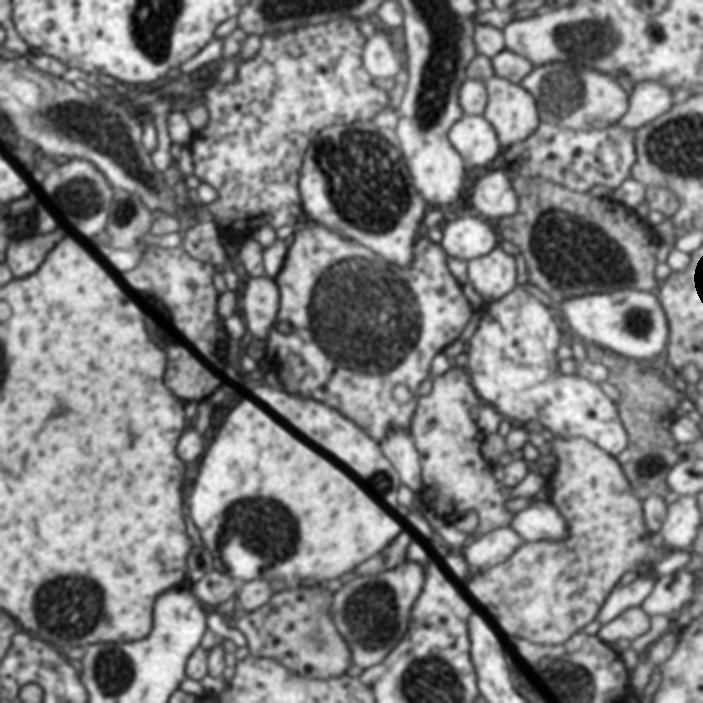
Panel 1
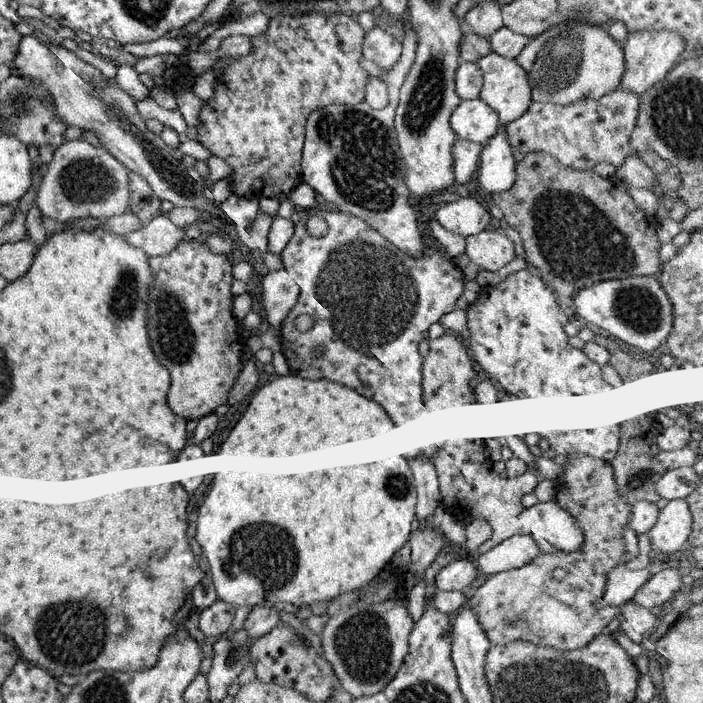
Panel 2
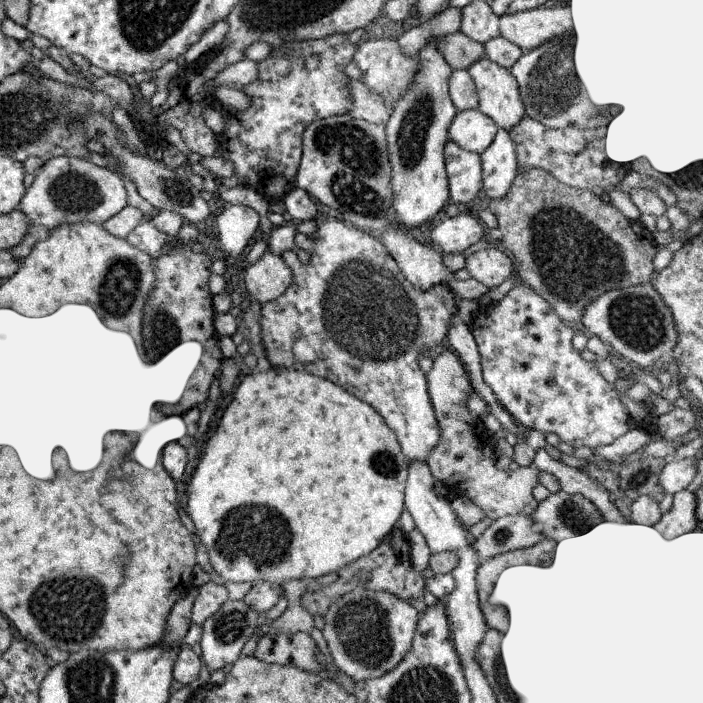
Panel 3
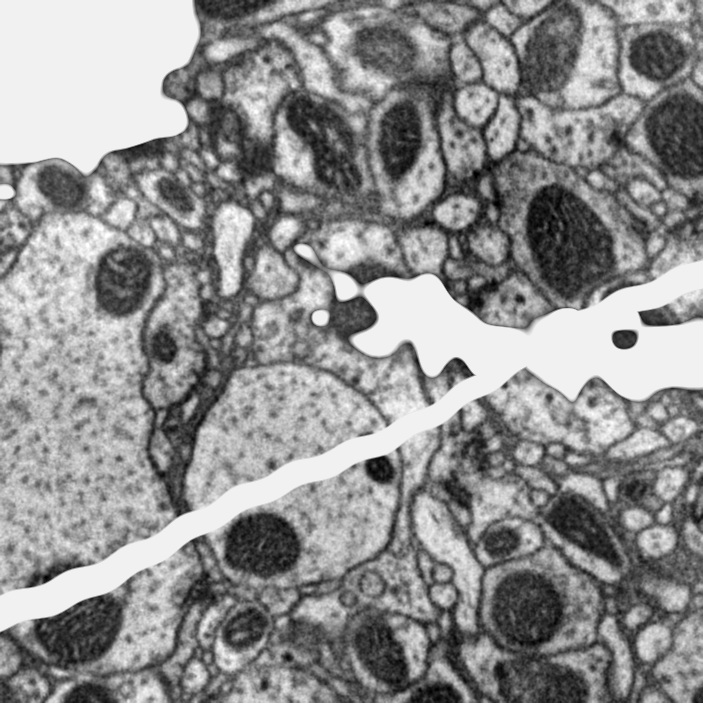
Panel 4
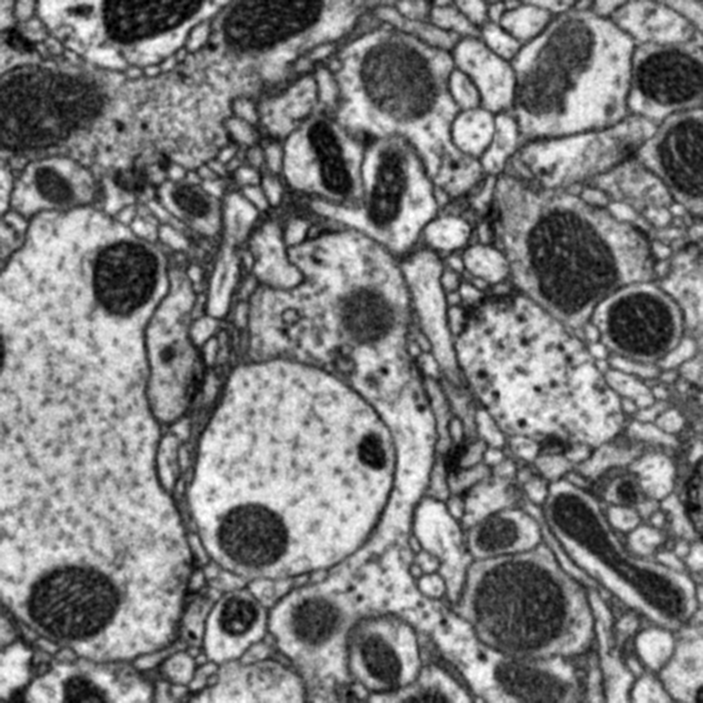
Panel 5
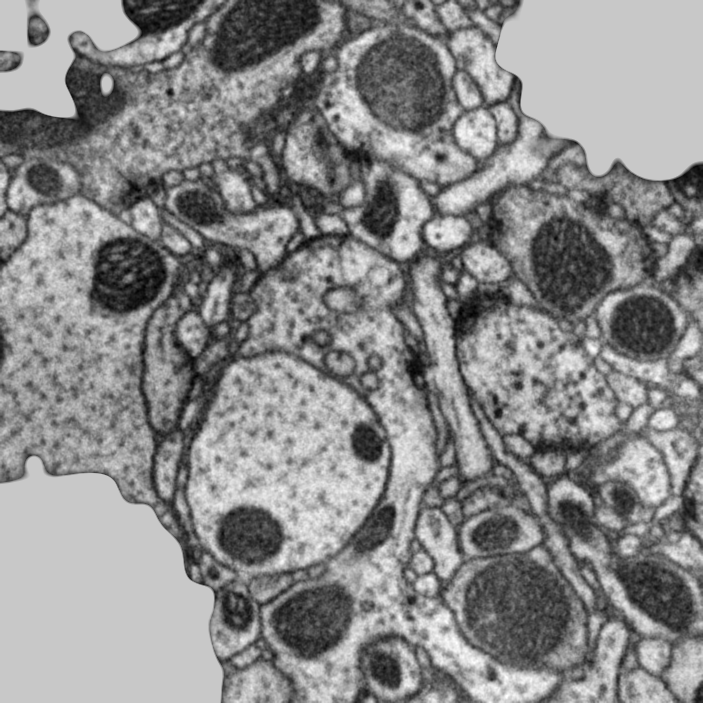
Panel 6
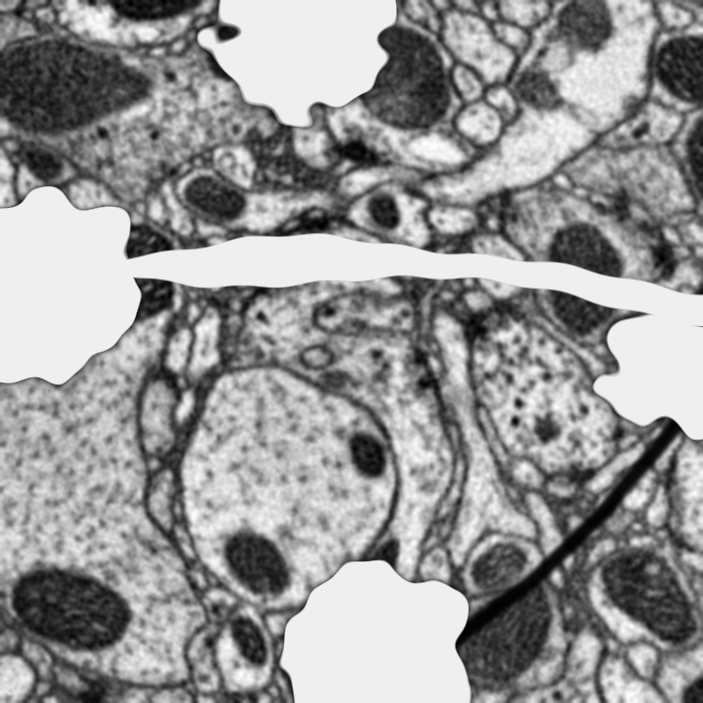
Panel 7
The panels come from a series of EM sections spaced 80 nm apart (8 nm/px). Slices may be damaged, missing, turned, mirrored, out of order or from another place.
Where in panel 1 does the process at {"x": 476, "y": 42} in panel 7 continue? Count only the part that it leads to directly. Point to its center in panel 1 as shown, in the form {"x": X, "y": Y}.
{"x": 510, "y": 110}

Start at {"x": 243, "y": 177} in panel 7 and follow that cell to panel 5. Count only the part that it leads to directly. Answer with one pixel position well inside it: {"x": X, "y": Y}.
{"x": 238, "y": 217}

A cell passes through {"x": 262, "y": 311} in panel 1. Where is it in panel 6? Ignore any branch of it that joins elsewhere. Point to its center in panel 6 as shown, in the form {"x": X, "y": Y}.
{"x": 265, "y": 232}

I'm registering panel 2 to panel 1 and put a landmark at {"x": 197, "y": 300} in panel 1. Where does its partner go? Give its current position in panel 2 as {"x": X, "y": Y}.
{"x": 219, "y": 295}

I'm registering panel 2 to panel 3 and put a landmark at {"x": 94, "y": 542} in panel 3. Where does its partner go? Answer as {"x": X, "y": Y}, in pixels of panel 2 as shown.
{"x": 102, "y": 564}

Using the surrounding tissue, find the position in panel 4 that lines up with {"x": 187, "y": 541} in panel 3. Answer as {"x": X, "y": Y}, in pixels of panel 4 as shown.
{"x": 194, "y": 555}

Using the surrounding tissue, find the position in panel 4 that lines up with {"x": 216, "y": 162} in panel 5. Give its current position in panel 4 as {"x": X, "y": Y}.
{"x": 200, "y": 155}

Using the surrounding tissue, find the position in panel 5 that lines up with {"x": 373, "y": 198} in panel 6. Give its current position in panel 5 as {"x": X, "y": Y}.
{"x": 373, "y": 198}

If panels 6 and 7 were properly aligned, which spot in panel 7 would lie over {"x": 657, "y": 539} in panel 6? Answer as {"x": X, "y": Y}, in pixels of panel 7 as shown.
{"x": 640, "y": 535}

